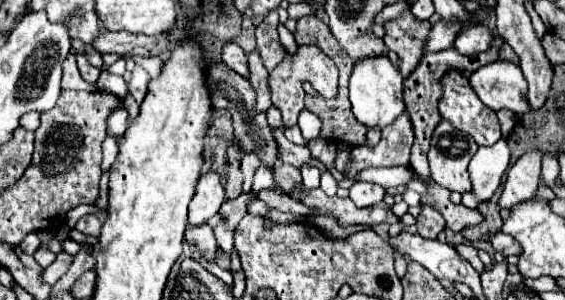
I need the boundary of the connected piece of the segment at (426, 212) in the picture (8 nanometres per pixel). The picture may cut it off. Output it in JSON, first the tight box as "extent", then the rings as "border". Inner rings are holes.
{"extent":[417,204,445,238],"border":[[[421,204],[421,212],[417,216],[417,232],[423,238],[437,238],[437,234],[445,228],[445,220],[441,212],[429,204]]]}

